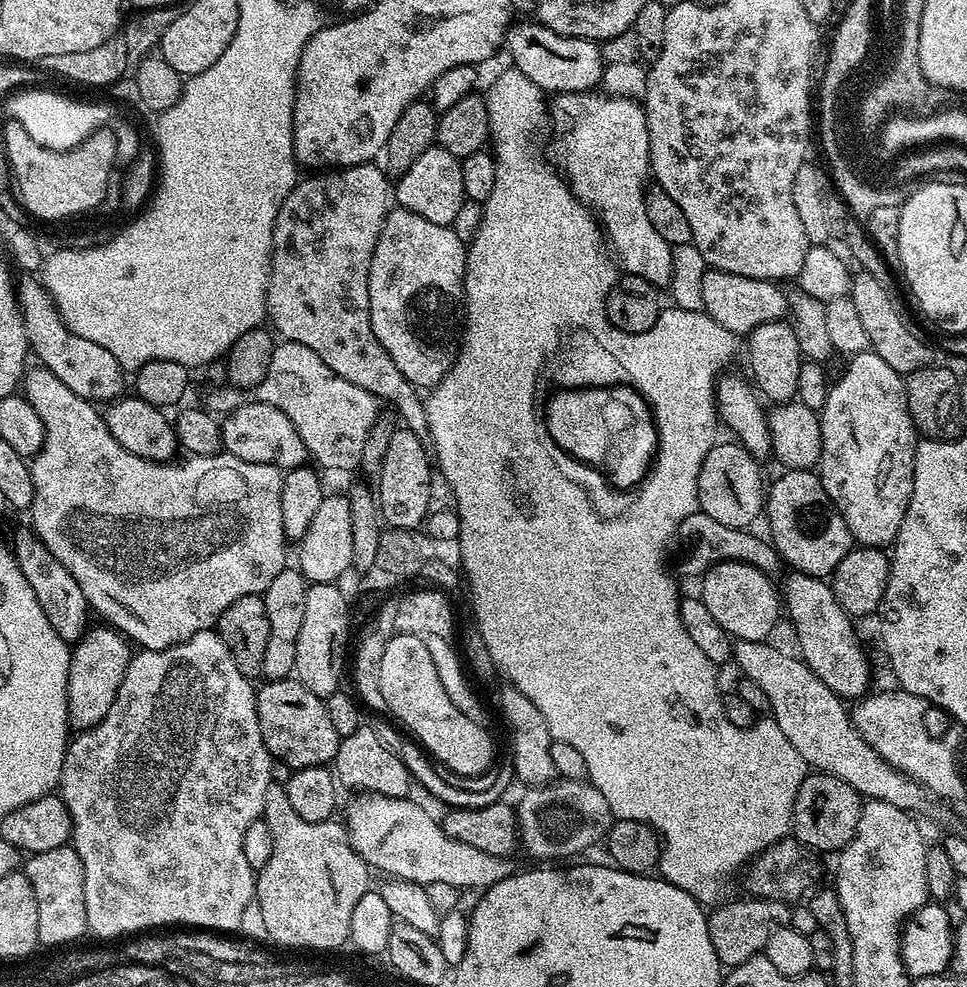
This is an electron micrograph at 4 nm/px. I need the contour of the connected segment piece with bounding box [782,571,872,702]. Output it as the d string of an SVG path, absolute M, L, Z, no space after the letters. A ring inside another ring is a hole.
M789 571L788 577L782 584L782 604L786 609L786 620L792 623L796 631L796 644L800 647L798 656L804 663L808 664L814 672L844 702L856 702L869 691L868 683L872 680L872 668L864 657L864 648L856 637L856 628L853 617L849 616L842 606L834 598L834 590L827 579L801 572Z

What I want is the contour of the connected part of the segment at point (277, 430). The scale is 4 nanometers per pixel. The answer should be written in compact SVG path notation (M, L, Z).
M255 398L249 400L249 404L248 401L241 402L233 412L223 417L220 426L223 451L234 458L242 458L242 462L273 464L281 470L305 467L310 457L290 418L286 418L286 414L278 410L278 406L270 406Z

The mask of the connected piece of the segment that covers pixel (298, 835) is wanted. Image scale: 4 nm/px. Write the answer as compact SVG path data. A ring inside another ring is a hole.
M277 782L269 784L266 790L262 819L266 826L270 826L270 835L274 837L274 854L270 854L270 862L266 862L266 866L259 869L256 876L254 903L262 910L262 922L266 922L268 931L267 939L292 950L317 948L320 952L328 952L331 948L347 945L354 906L358 906L358 898L362 898L362 894L370 891L370 869L354 850L347 827L343 823L336 824L335 819L306 822L306 818L301 818L290 806L290 798L286 798L283 783Z

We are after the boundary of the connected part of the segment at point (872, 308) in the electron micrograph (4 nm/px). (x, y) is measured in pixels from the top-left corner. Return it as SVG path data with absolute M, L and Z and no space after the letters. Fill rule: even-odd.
M860 270L853 275L852 286L850 289L850 299L854 310L858 310L858 319L866 330L868 347L890 370L907 374L914 370L922 370L933 363L932 348L928 344L923 344L916 337L911 326L904 321L904 316L897 304L890 302L890 294L878 286L878 281L874 279L874 274Z

